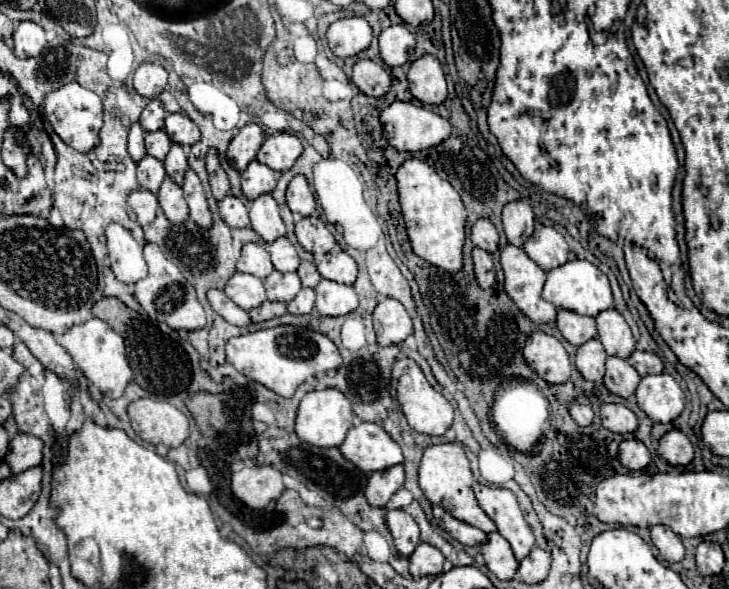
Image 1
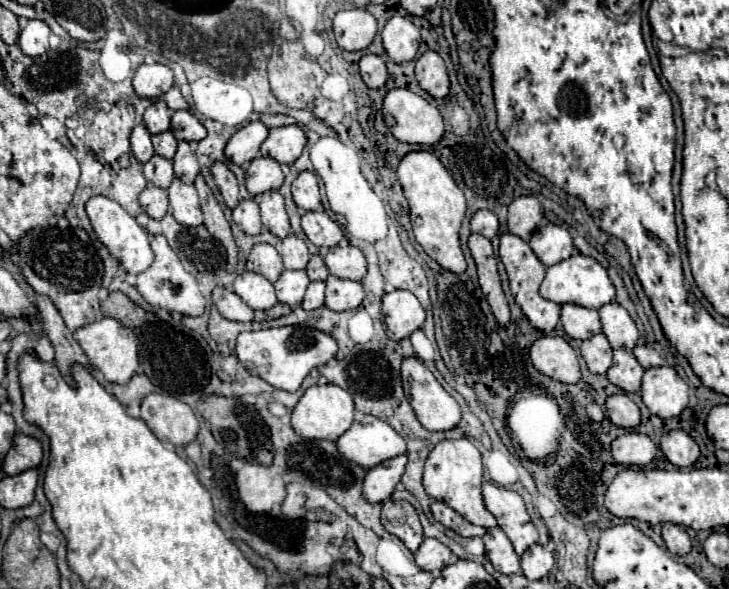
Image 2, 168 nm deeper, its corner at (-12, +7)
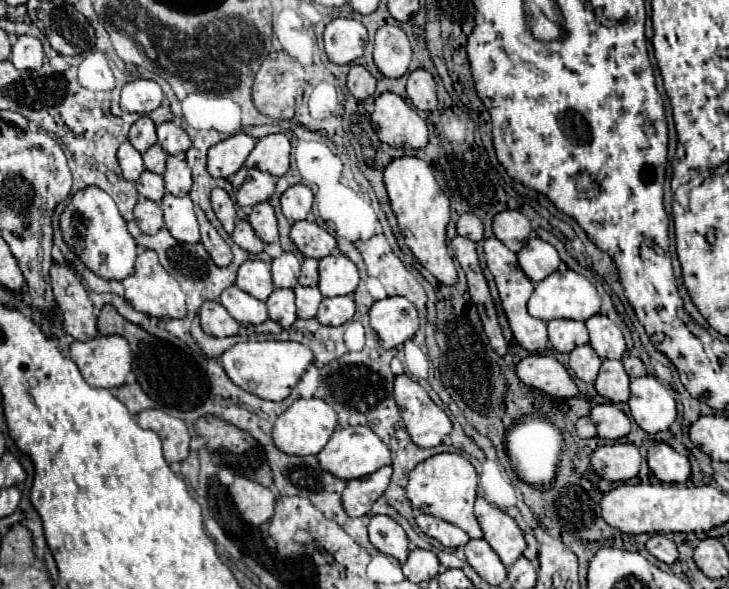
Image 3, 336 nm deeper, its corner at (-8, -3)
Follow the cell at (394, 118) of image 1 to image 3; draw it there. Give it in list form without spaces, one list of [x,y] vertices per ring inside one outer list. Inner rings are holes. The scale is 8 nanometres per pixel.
[[[384,92],[374,102],[370,116],[376,136],[394,148],[424,148],[428,144],[428,126],[400,96]]]

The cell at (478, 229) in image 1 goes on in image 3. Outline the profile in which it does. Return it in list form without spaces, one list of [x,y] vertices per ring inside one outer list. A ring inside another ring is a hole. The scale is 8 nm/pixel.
[[[462,214],[456,222],[456,232],[464,238],[470,238],[472,242],[478,242],[484,236],[484,226],[482,226],[482,220],[478,216]]]

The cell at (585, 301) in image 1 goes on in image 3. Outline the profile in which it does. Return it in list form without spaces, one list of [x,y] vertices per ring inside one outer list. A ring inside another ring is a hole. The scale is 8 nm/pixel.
[[[562,268],[546,276],[534,286],[534,292],[528,300],[528,312],[534,318],[540,318],[544,322],[554,320],[554,318],[570,318],[570,320],[588,320],[590,316],[598,314],[600,310],[600,296],[596,288],[582,276],[576,274],[570,268]]]

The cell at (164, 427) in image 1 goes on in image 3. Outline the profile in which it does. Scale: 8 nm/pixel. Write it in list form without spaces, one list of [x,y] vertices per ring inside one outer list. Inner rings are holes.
[[[144,410],[136,416],[140,428],[154,430],[164,446],[164,460],[168,464],[182,462],[188,456],[190,434],[180,418],[174,418],[162,410]]]

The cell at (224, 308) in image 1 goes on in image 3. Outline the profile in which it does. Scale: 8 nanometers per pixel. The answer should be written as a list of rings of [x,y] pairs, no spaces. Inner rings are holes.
[[[204,302],[200,306],[200,326],[206,334],[216,338],[238,334],[238,322],[220,302]]]

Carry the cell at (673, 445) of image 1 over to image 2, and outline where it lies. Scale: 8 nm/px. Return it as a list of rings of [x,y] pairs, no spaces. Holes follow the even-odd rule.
[[[670,430],[662,436],[660,448],[666,458],[678,468],[690,468],[700,458],[700,448],[694,438],[684,430]]]

